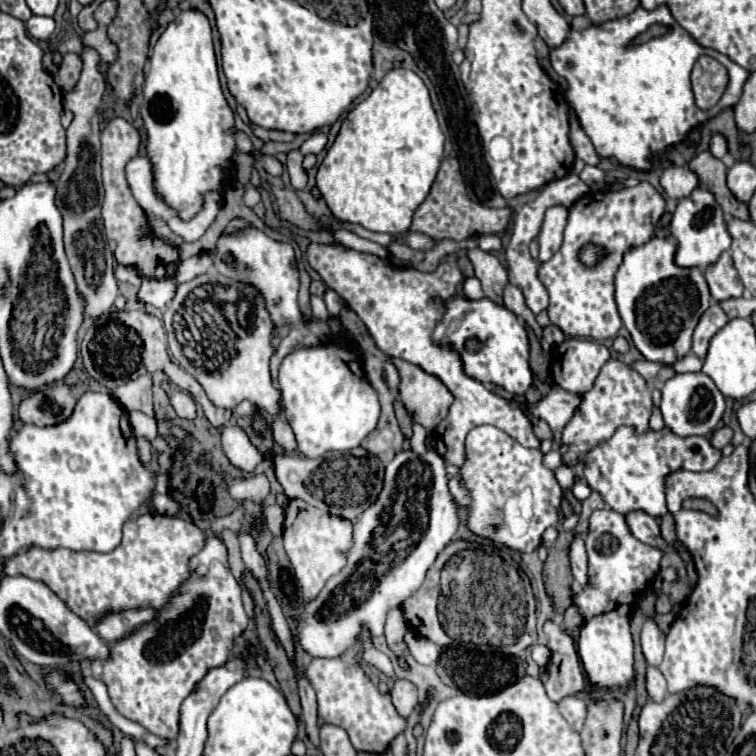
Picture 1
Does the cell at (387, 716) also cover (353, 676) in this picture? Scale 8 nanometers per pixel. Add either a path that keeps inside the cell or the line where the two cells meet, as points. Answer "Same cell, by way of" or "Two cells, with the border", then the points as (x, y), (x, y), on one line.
Same cell, by way of (372, 696)

